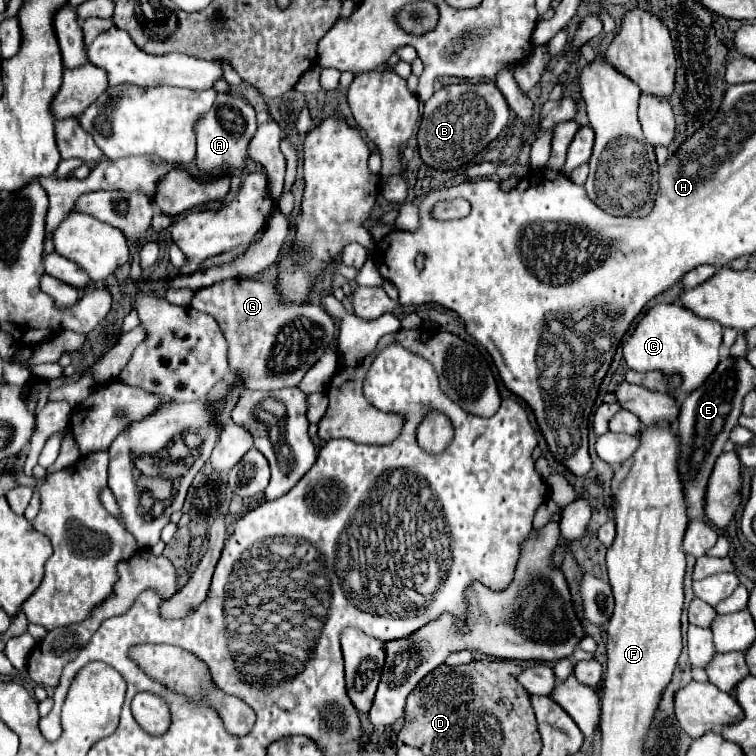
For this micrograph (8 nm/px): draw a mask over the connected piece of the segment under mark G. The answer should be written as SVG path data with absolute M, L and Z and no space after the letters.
M228 279L228 281L220 281L220 283L214 283L214 285L210 285L210 287L198 289L198 291L194 293L194 297L192 297L192 307L194 307L196 311L210 313L210 315L218 321L218 325L220 325L220 329L222 329L228 345L230 345L230 349L228 349L230 369L232 369L232 373L234 373L238 379L244 381L244 387L246 387L246 389L274 391L274 389L284 389L284 387L296 387L296 385L302 381L302 377L306 375L306 371L324 355L326 349L330 349L332 341L336 339L336 323L334 323L334 317L330 317L324 307L318 307L318 305L312 305L312 303L308 303L308 305L292 305L292 303L286 303L286 301L282 301L282 297L276 293L276 289L274 289L272 283L262 283L262 281L254 281L254 279Z

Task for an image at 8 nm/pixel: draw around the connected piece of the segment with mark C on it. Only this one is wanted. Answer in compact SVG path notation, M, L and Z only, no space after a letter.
M660 303L652 307L624 345L624 359L634 371L660 371L662 375L678 375L680 391L692 393L714 373L720 363L722 325L702 319L680 303Z

